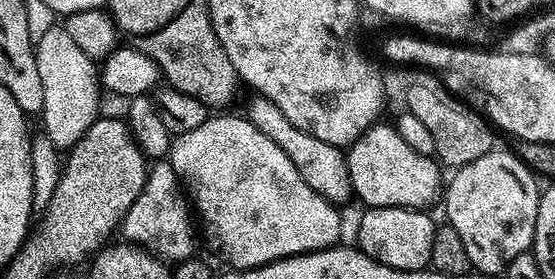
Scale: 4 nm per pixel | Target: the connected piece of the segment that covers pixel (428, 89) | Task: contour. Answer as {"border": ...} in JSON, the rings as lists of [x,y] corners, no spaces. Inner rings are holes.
{"border":[[[423,75],[407,89],[406,112],[417,115],[425,128],[433,135],[435,144],[435,157],[444,166],[458,167],[465,163],[473,163],[473,159],[481,159],[481,155],[496,148],[497,141],[487,126],[487,121],[479,113],[474,113],[463,101],[458,101],[441,82],[438,76]],[[447,164],[447,165],[446,165]]]}

